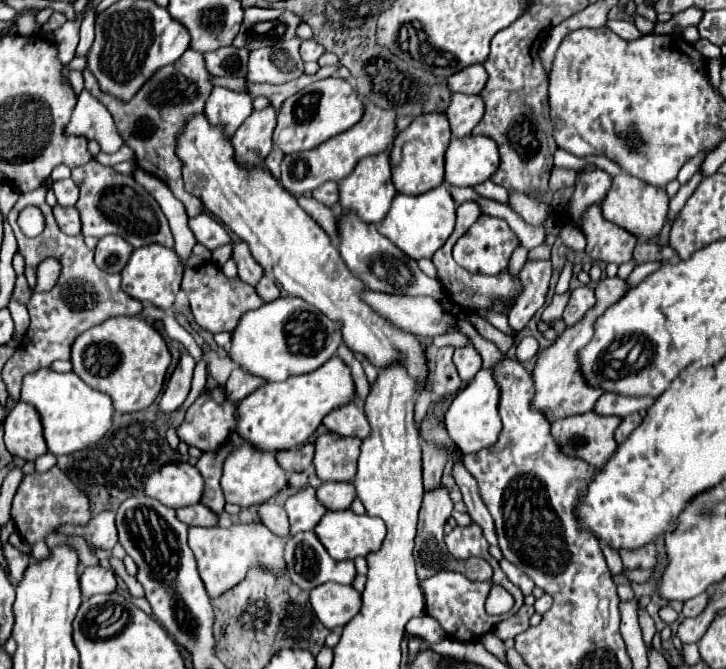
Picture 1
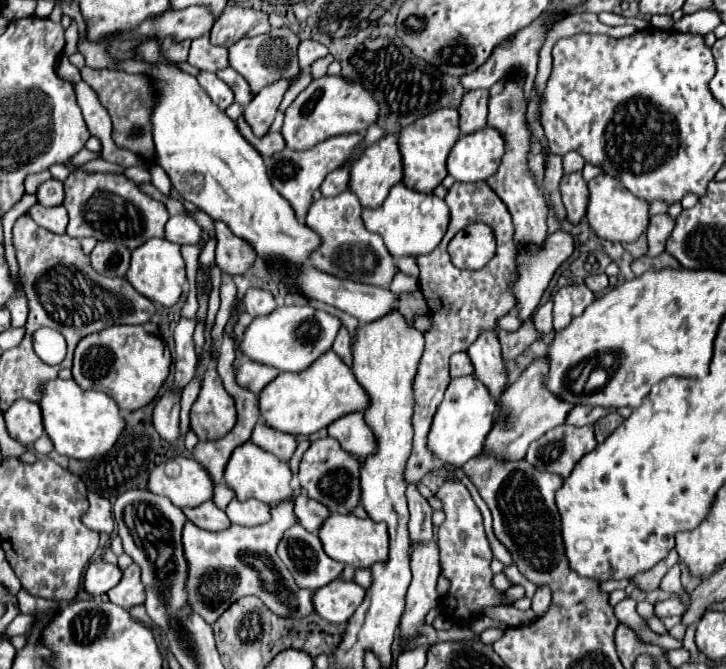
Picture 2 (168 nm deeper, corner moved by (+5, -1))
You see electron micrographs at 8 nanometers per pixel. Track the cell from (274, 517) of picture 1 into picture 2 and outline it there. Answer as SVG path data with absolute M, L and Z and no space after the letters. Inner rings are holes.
M253 498L245 502L231 500L225 512L233 524L241 524L241 526L257 526L271 520L271 508Z

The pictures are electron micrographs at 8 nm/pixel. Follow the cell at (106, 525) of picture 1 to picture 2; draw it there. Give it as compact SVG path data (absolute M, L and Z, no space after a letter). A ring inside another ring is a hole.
M89 492L89 512L85 514L85 524L97 532L111 534L115 528L113 516L111 516L111 504L107 498L99 496L97 492Z

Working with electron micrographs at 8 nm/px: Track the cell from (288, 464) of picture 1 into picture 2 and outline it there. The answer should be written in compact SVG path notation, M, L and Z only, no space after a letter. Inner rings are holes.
M257 422L253 428L251 442L261 446L263 450L279 456L281 460L289 460L291 454L295 452L295 436L289 436L285 432L279 432L275 428L267 428L263 422Z

